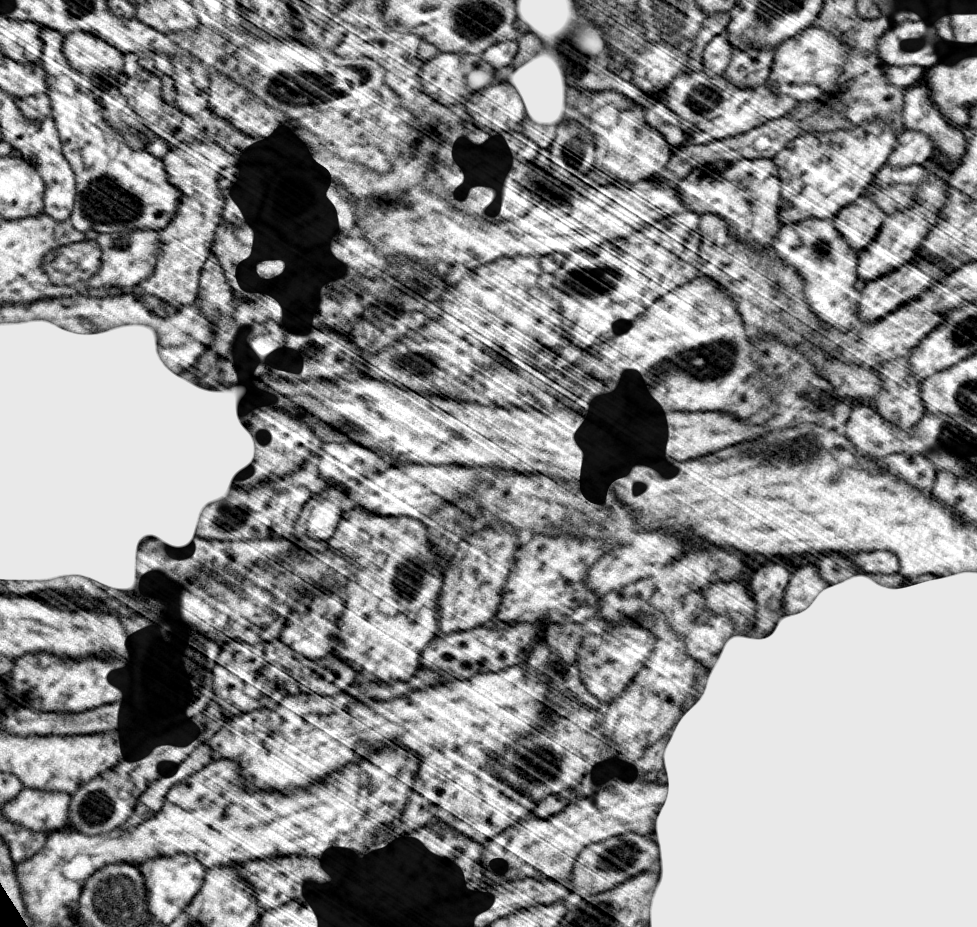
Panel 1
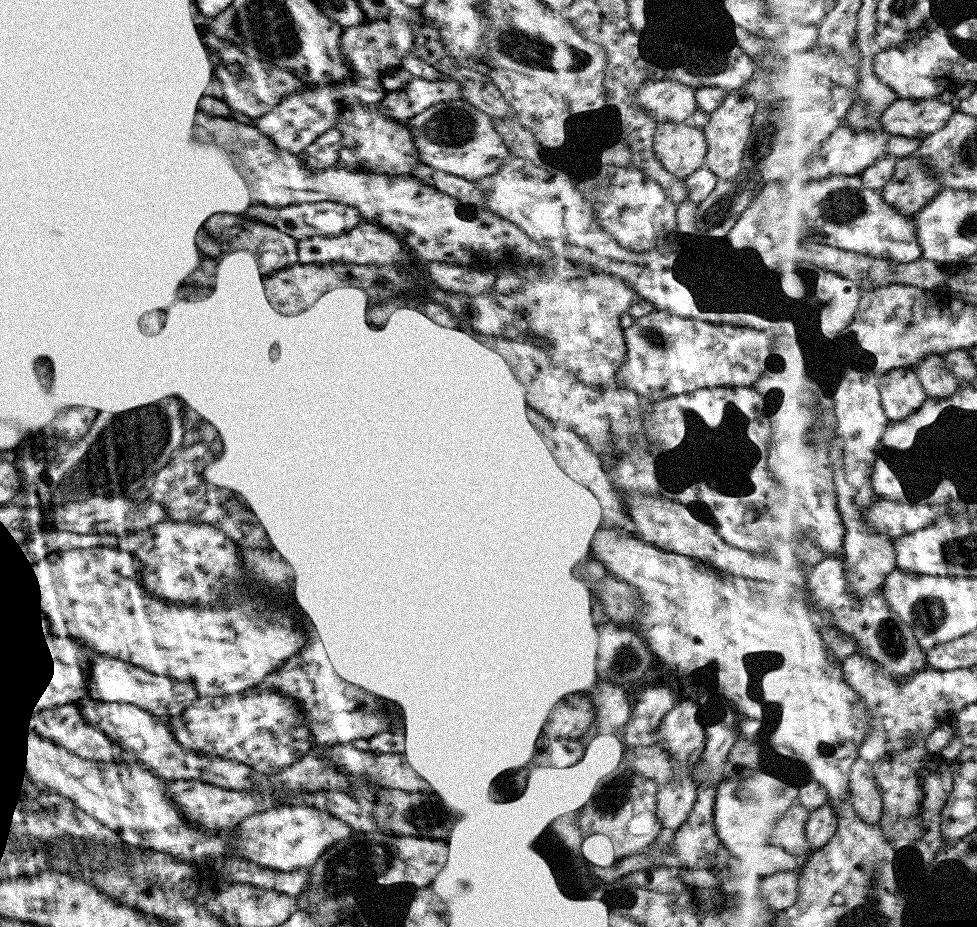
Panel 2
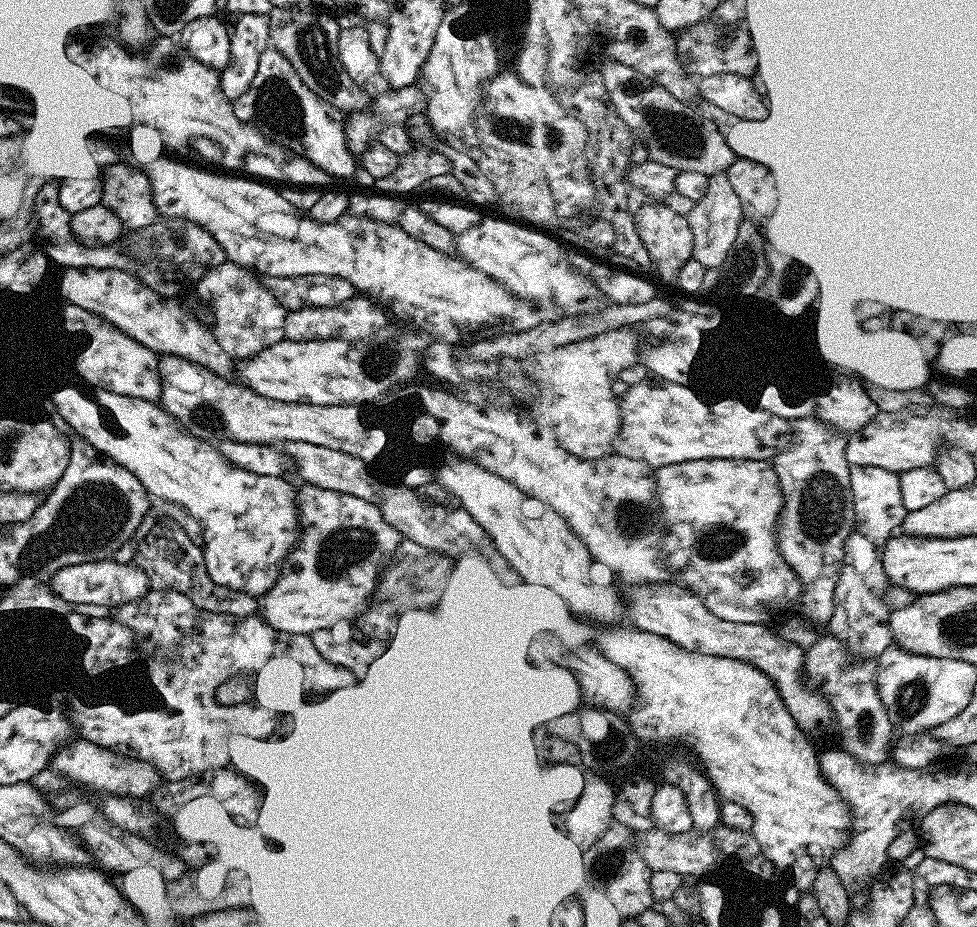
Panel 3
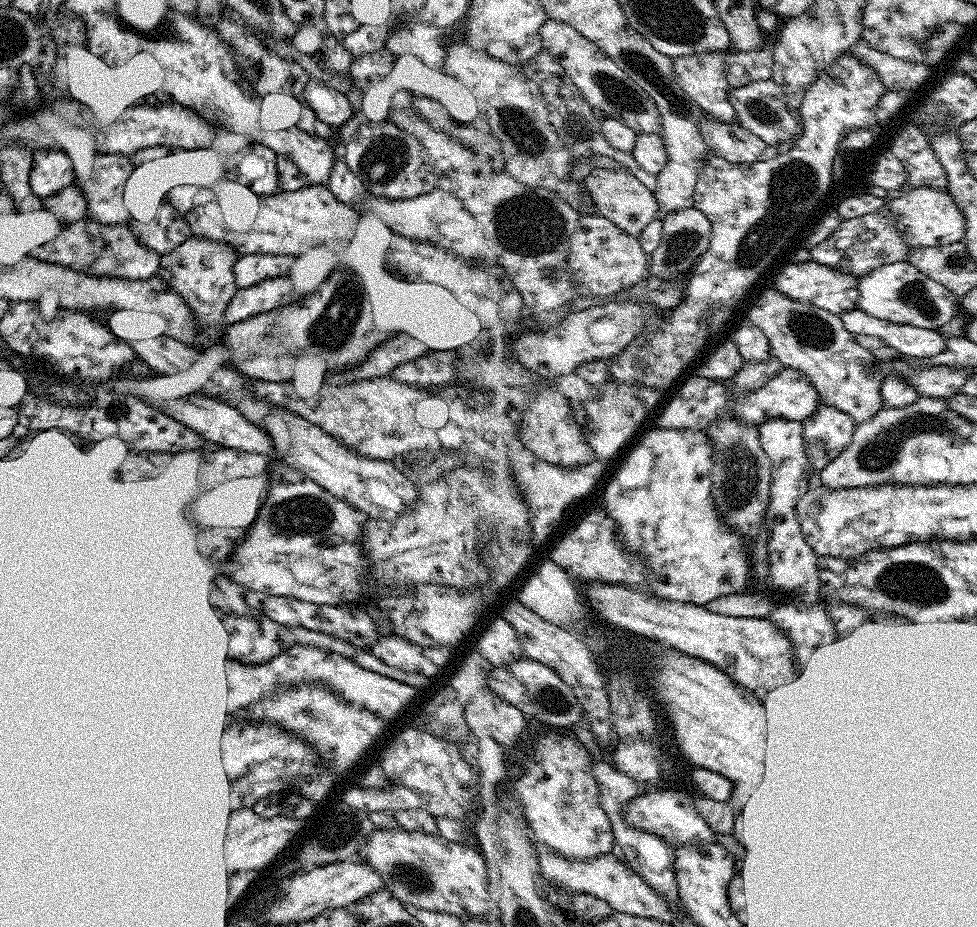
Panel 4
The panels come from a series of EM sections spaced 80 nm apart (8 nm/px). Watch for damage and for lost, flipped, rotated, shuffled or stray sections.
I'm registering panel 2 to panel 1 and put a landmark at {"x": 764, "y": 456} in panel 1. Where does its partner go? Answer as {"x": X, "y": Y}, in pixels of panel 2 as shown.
{"x": 718, "y": 581}

